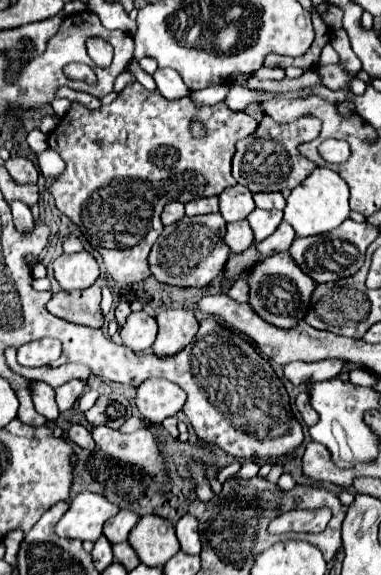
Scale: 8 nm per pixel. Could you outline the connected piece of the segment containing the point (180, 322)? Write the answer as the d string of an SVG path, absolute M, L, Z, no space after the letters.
M189 307L161 311L155 319L159 325L159 335L151 349L159 357L169 357L185 349L185 345L191 343L199 329L195 311Z

